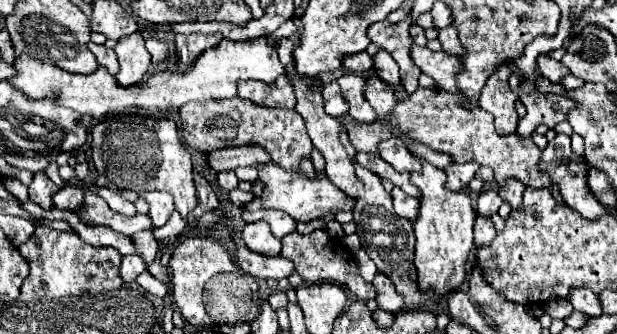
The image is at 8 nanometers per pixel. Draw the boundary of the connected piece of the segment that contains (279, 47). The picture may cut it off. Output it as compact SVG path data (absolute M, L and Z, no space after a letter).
M296 19L294 23L298 27L298 33L294 37L290 37L290 39L280 39L276 43L276 51L280 55L280 61L286 65L290 79L292 79L294 95L296 95L296 111L302 115L314 147L326 159L326 175L328 175L328 179L340 191L344 191L348 197L354 199L352 211L354 211L356 233L360 237L362 249L376 263L378 271L384 271L384 275L390 275L396 291L400 291L400 295L404 297L404 307L406 309L426 307L426 305L436 301L436 295L432 295L432 291L420 291L420 287L416 287L416 265L412 263L412 259L414 259L414 231L412 231L412 223L408 219L404 219L404 217L394 213L390 193L386 193L386 189L382 187L380 177L356 163L356 159L354 159L356 149L350 145L348 133L344 131L344 127L334 117L324 113L324 101L322 101L320 89L318 91L310 91L306 87L306 81L296 75L296 71L292 67L294 65L292 51L294 51L294 47L298 47L300 21Z

